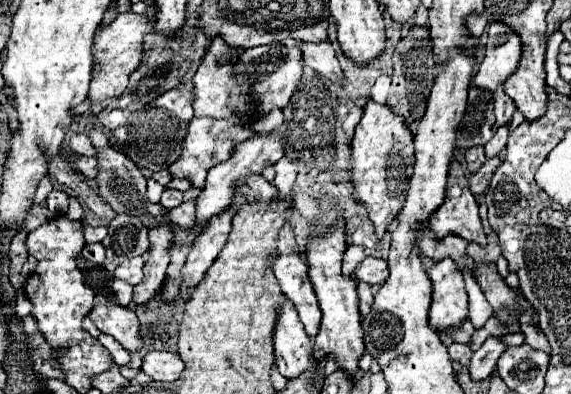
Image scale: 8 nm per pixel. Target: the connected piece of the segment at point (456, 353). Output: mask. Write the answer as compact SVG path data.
M451 343L451 345L449 345L449 355L451 355L451 361L455 361L455 363L461 365L461 367L467 367L473 351L471 351L467 345Z

